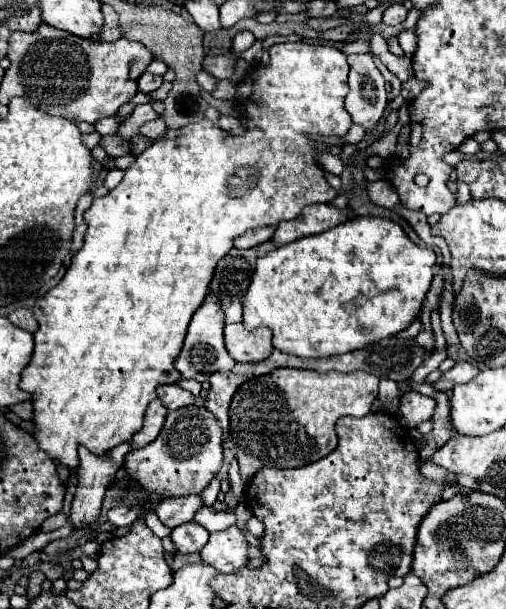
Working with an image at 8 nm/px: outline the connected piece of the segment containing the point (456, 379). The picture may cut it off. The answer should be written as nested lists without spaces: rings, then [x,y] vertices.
[[[456,360],[454,368],[444,372],[442,378],[434,384],[434,388],[442,390],[442,392],[452,390],[456,384],[464,384],[464,382],[472,380],[478,372],[480,372],[480,368],[478,368],[476,362],[472,362],[472,360]]]

